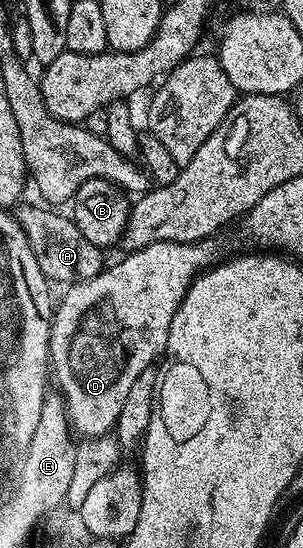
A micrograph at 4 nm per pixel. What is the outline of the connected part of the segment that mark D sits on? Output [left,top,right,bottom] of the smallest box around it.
[48,240,217,439]

